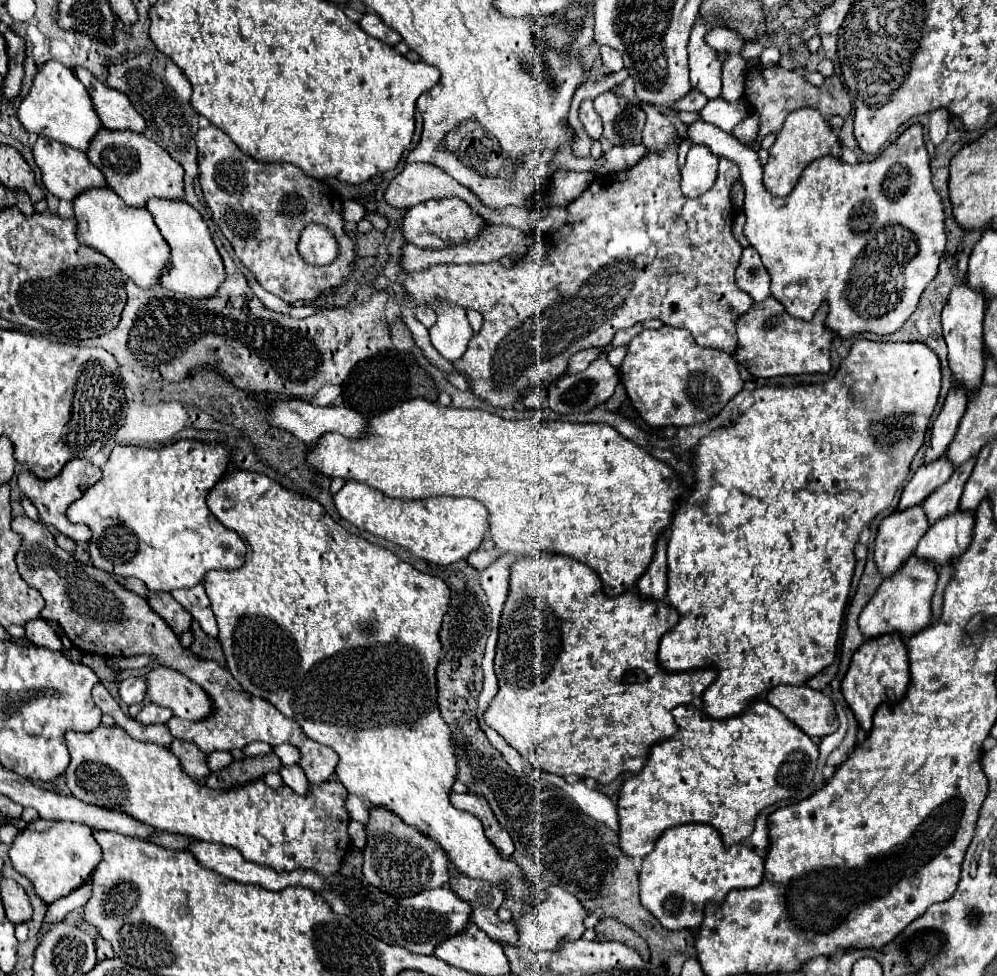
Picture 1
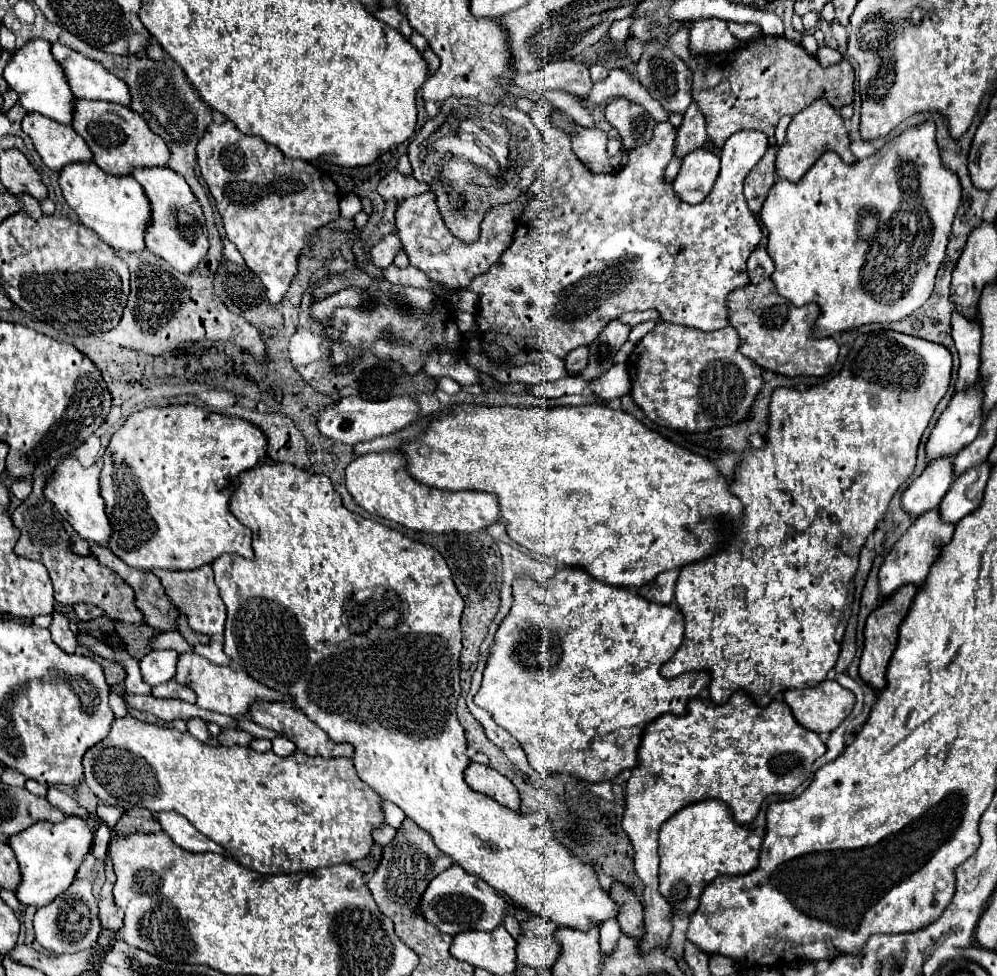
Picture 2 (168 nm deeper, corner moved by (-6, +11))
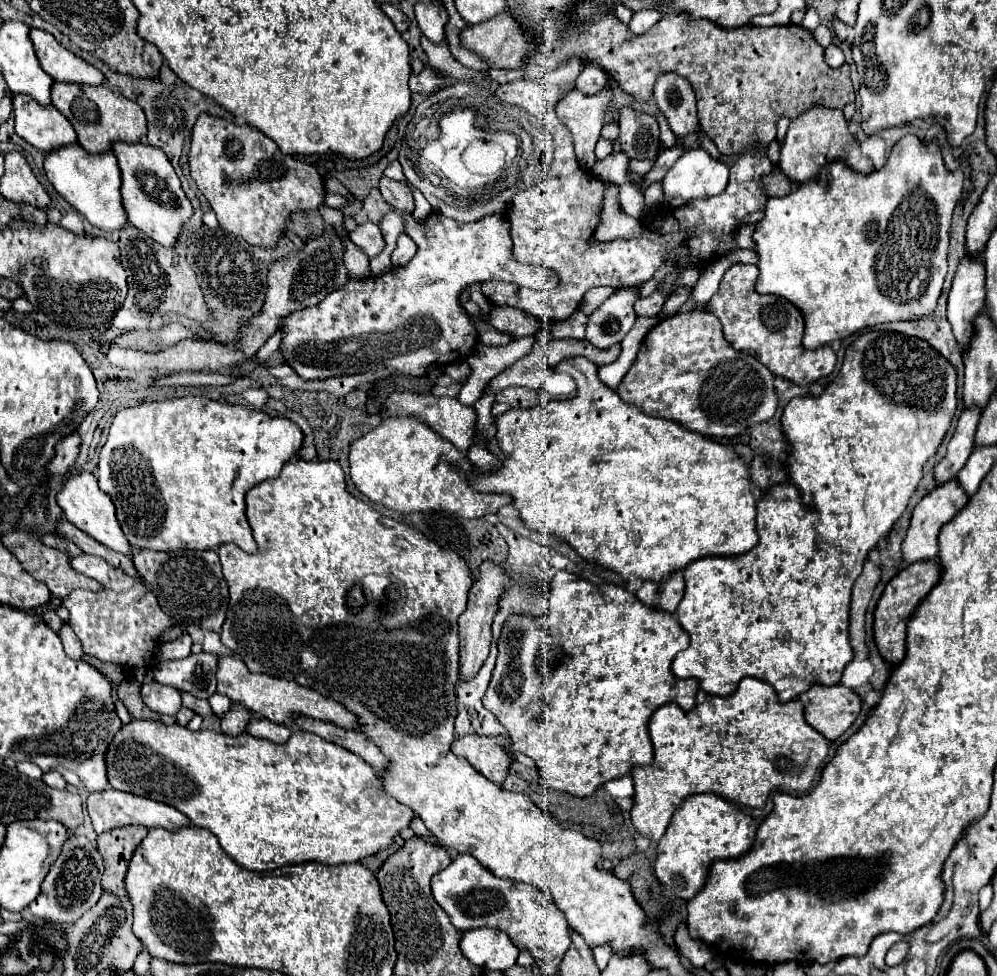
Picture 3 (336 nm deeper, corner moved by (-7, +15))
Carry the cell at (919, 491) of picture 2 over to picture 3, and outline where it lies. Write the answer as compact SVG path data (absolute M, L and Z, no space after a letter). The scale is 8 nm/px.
M975 406L975 408L963 410L957 430L947 446L947 456L935 466L935 478L939 484L955 478L957 472L965 466L969 454L975 448L975 430L977 430L979 418L981 418L981 408Z

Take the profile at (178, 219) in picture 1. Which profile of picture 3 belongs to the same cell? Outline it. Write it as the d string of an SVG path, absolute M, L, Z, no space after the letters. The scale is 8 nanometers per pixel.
M113 142L111 152L115 154L121 170L121 204L125 208L127 220L131 220L135 228L151 236L155 242L163 246L173 246L183 222L191 218L193 208L181 190L179 176L175 174L169 158L159 148L147 142Z

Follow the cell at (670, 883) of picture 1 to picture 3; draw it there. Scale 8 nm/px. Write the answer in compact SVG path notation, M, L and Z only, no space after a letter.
M717 794L689 796L671 818L671 824L657 844L653 872L659 882L683 900L691 900L705 884L709 862L737 858L753 846L757 824L733 802Z

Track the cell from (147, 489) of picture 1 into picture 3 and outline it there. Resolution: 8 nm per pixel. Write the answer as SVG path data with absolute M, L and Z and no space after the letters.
M187 396L187 398L173 398L173 400L161 400L161 402L145 402L145 404L139 404L135 408L125 408L125 410L115 414L111 428L109 428L107 442L99 454L101 458L99 458L97 480L99 480L99 488L111 496L111 500L117 508L117 520L119 520L119 524L121 524L121 528L123 528L123 532L125 532L125 536L133 548L151 548L151 550L161 550L161 552L179 550L179 548L215 550L219 544L233 542L241 550L253 554L253 552L257 552L257 544L255 544L251 526L249 526L247 516L245 516L245 494L255 484L277 476L279 470L285 466L285 462L289 462L301 450L301 444L303 444L303 432L289 418L283 418L283 416L271 418L261 410L245 408L239 404L217 402L217 400L211 400L205 396Z

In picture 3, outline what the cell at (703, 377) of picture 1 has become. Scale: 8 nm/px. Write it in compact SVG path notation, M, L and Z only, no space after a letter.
M695 310L689 314L669 316L649 330L645 340L641 342L633 366L621 380L617 392L623 400L641 406L645 412L675 420L681 426L703 436L723 438L737 436L753 424L765 422L775 414L777 394L773 380L775 376L757 358L745 352L737 352L733 350L733 346L729 346L729 342L721 336L721 322L717 320L717 316L705 310Z

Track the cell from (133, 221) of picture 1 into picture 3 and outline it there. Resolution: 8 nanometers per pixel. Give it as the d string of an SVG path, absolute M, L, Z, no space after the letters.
M69 144L45 154L45 176L53 188L93 226L103 230L117 230L127 224L125 210L121 208L121 170L111 152L89 154L79 144Z

